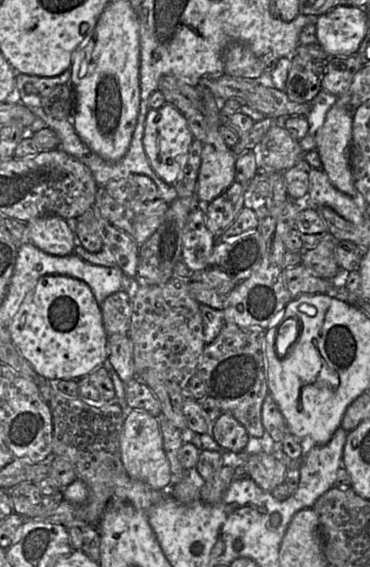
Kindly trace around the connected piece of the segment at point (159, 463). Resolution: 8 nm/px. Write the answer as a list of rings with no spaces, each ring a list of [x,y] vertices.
[[[130,409],[128,412],[120,436],[120,454],[124,468],[132,479],[142,481],[154,490],[167,490],[173,484],[159,420],[146,411]]]

